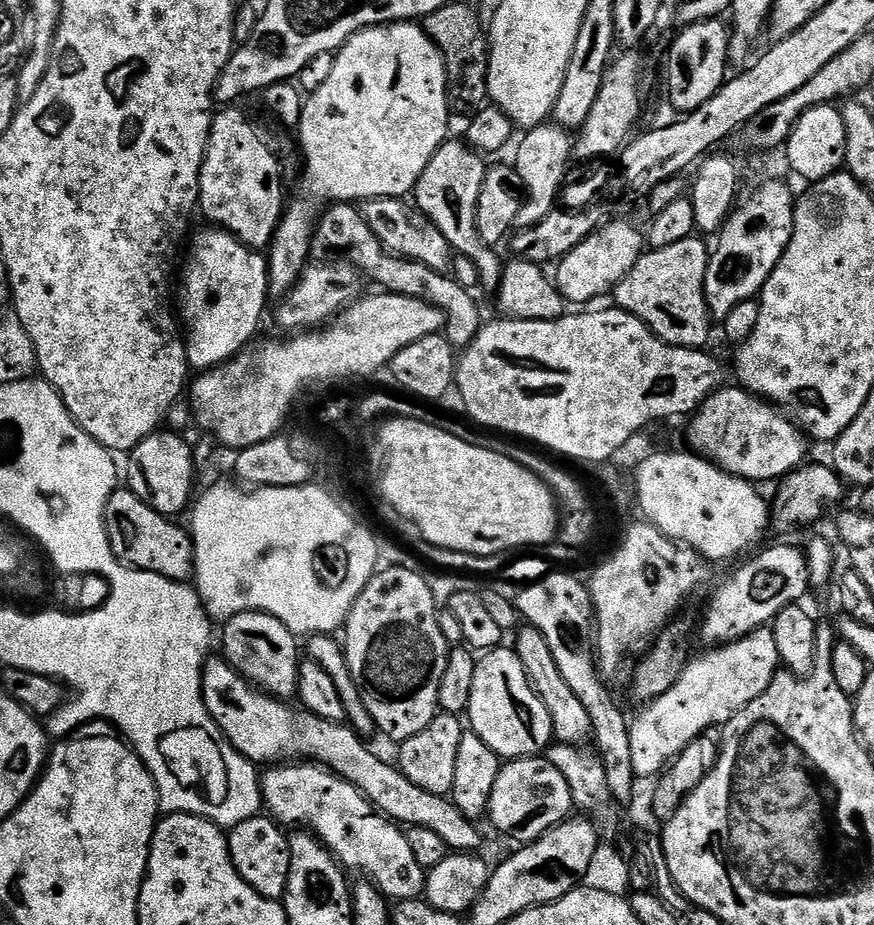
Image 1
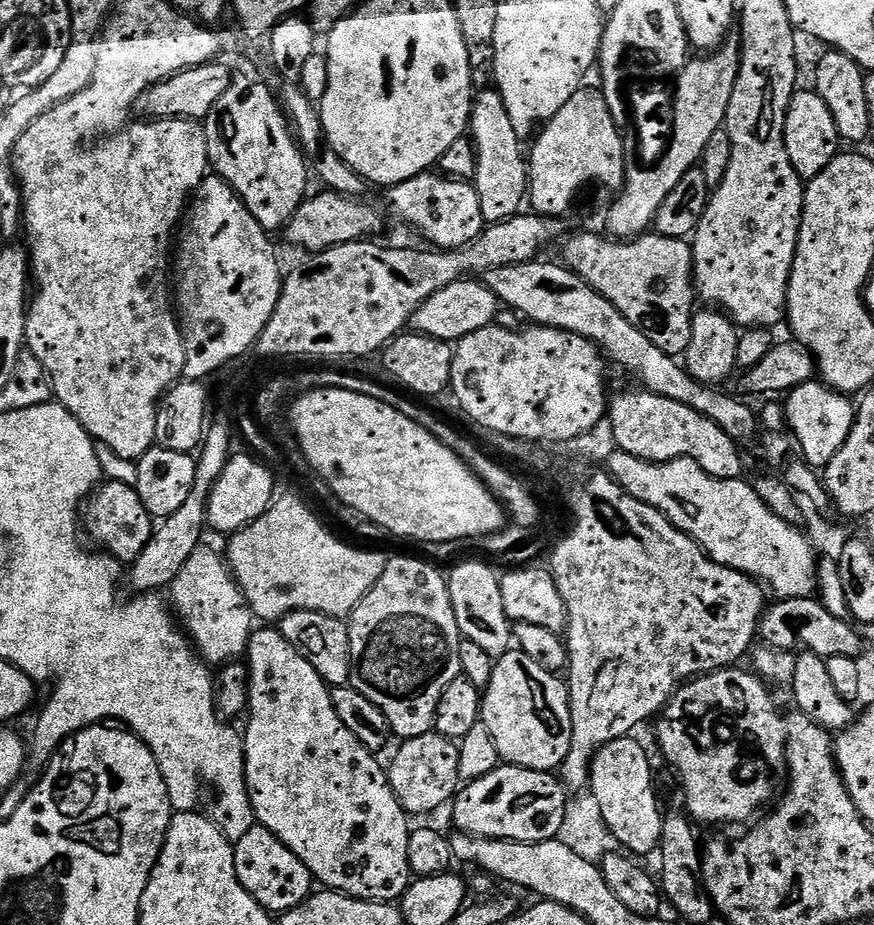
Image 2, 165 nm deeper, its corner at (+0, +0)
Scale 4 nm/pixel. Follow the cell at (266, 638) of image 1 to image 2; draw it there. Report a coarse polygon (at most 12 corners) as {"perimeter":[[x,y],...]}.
{"perimeter":[[275,627],[246,653],[259,827],[399,901],[409,813]]}

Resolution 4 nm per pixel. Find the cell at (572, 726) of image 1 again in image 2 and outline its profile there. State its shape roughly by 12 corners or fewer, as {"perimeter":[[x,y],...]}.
{"perimeter":[[626,735],[592,759],[590,793],[633,857],[660,847],[648,752]]}

